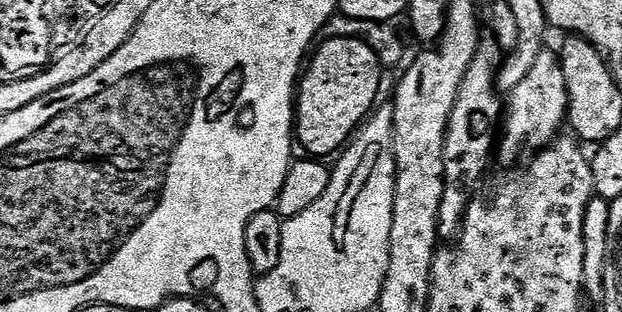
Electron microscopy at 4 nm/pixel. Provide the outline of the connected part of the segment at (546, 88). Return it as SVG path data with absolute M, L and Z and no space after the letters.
M544 51L528 75L524 75L522 82L508 94L504 105L504 124L500 129L500 157L502 153L504 160L514 161L525 149L545 149L559 136L558 128L567 124L569 111L570 95L562 62L555 54L553 57L550 51Z

